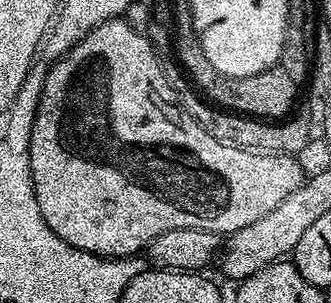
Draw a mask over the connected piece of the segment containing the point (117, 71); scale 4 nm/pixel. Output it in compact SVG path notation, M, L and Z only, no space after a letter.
M117 18L102 22L94 30L90 30L83 36L82 39L75 44L67 54L53 64L52 69L46 74L46 82L42 86L42 94L38 102L38 110L34 118L34 126L30 134L30 146L28 153L30 154L30 170L32 171L32 189L38 198L38 210L42 214L42 218L46 222L46 226L50 226L50 230L54 230L54 234L58 234L58 238L62 238L62 242L70 242L70 246L74 246L78 250L86 250L92 252L95 256L105 258L125 258L143 253L147 249L148 244L154 238L158 238L158 234L162 234L166 230L182 230L183 228L197 228L198 230L210 230L217 234L231 234L237 232L242 226L250 226L250 222L258 222L258 218L262 218L262 214L270 214L270 210L274 210L274 206L278 206L278 202L282 202L282 198L294 194L294 190L298 190L304 185L306 179L306 171L299 164L297 157L292 154L265 154L260 150L249 150L247 148L237 148L234 144L223 144L218 138L214 138L206 130L202 130L202 126L198 126L198 122L189 112L184 111L183 103L176 100L176 92L168 85L168 80L164 77L164 72L160 69L161 57L158 55L151 39L147 35L144 36L140 32L135 32L130 25L127 24L127 19Z

